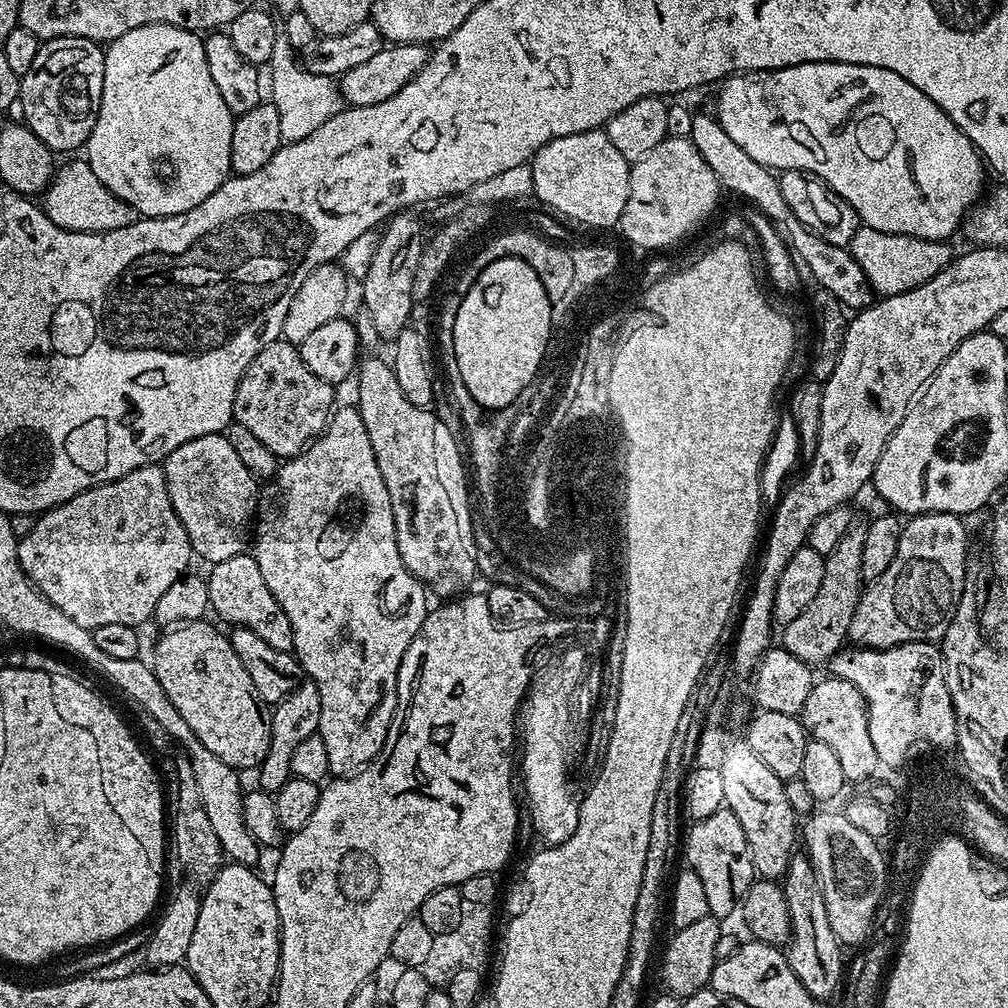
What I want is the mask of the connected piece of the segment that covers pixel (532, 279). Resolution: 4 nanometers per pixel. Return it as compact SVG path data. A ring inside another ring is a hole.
M496 256L492 258L492 261L490 261L488 265L485 263L483 267L481 267L478 278L472 283L470 290L462 298L462 302L458 306L450 333L450 339L452 339L452 356L456 359L456 376L458 380L466 382L464 392L473 402L479 404L481 409L497 410L504 408L507 404L514 403L518 398L518 394L522 394L526 391L528 383L534 378L541 364L543 364L546 359L546 353L544 352L544 336L548 336L548 325L554 320L552 311L554 311L554 305L552 299L546 294L546 286L542 286L542 278L538 278L538 274L534 274L534 270L526 262L522 262L513 256Z

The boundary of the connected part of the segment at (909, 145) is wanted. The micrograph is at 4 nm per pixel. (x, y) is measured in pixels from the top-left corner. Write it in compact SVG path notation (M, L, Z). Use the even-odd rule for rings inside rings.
M823 60L769 72L733 74L719 88L714 116L746 154L771 170L797 168L812 172L854 208L865 228L944 242L947 236L957 235L965 216L985 191L986 164L979 150L934 101L926 98L918 86L910 86L902 74L878 66ZM863 104L864 132L836 132Z

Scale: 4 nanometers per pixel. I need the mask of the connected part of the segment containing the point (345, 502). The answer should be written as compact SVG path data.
M337 407L322 435L316 437L299 455L285 459L277 467L275 476L259 489L259 504L256 505L254 517L254 548L255 544L254 555L258 562L258 570L262 570L262 578L266 578L266 586L270 586L270 594L274 594L278 606L286 610L286 618L290 618L290 626L294 630L292 652L301 666L303 675L311 684L318 686L320 699L318 735L322 738L322 742L326 742L326 756L330 758L328 771L336 778L351 776L352 773L365 768L386 742L392 725L392 716L396 713L396 686L400 663L430 611L429 593L420 580L414 578L410 570L406 570L402 554L398 554L390 494L386 490L386 482L382 482L382 470L378 470L378 462L374 458L374 450L370 446L370 438L366 434L366 426L360 417L359 407Z

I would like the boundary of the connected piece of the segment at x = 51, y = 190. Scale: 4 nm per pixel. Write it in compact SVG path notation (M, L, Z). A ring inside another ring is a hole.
M84 158L72 160L69 164L61 163L57 167L51 184L43 193L42 207L44 213L67 232L109 232L130 226L138 219L138 213L131 206L98 182L98 174L94 174Z

